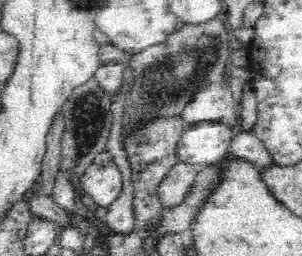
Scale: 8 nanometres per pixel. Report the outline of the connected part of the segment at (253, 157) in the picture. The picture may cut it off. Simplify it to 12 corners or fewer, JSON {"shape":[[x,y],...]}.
{"shape":[[236,134],[229,155],[251,162],[261,173],[277,166],[264,142]]}

